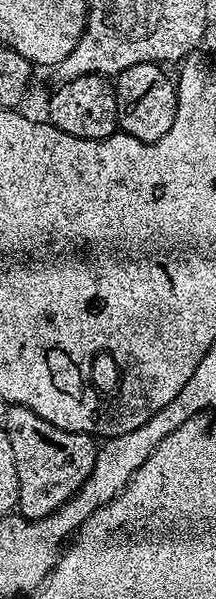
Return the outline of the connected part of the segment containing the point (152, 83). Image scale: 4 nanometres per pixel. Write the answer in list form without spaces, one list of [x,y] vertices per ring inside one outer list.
[[[142,62],[133,64],[133,68],[125,68],[114,79],[115,95],[117,96],[117,112],[119,113],[119,130],[142,142],[156,142],[173,128],[173,120],[179,107],[179,91],[174,77],[166,74],[164,67],[158,62]]]

